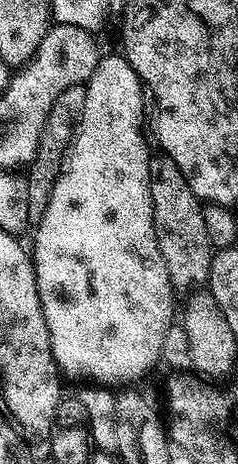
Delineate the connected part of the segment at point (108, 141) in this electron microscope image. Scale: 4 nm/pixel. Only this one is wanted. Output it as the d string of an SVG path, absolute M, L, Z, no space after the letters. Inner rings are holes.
M117 54L118 56L106 56L103 55L98 61L96 70L92 74L92 78L87 80L86 85L86 97L84 98L84 114L78 119L78 126L74 133L74 143L71 144L69 153L64 161L64 167L61 174L56 178L56 186L52 186L52 198L48 202L48 210L44 210L44 218L33 229L34 232L34 248L32 247L32 259L34 261L34 273L36 274L36 290L40 294L40 306L44 310L44 322L48 326L48 334L50 335L50 341L52 342L52 354L54 360L58 363L59 369L67 377L75 376L78 380L88 380L84 382L93 382L98 386L115 386L114 384L126 384L122 386L130 386L133 380L138 380L141 376L146 376L157 365L159 366L162 359L161 347L164 346L164 336L170 329L171 325L176 320L176 310L174 314L174 295L176 295L176 289L170 282L170 275L166 269L166 263L164 258L160 254L160 246L156 242L156 230L154 229L154 211L152 210L152 198L150 197L150 187L148 186L148 170L150 169L150 157L152 155L151 149L146 149L146 140L142 137L142 119L144 119L144 113L142 110L142 93L144 91L144 85L141 78L136 74L136 70L132 70L132 66L127 62L125 55Z

